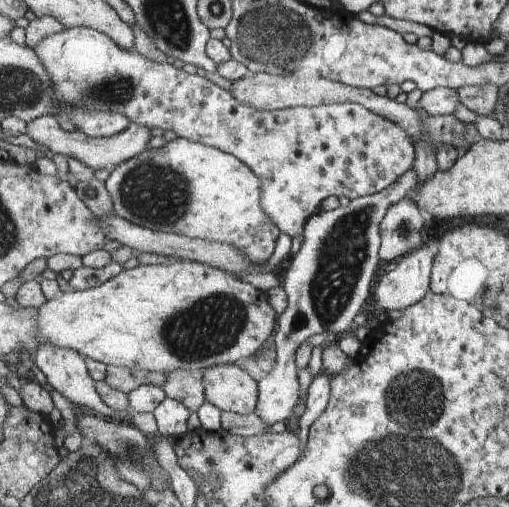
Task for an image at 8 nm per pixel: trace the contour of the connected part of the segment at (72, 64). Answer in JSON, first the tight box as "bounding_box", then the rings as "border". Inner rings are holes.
{"bounding_box":[33,27,417,237],"border":[[[72,27],[72,28],[65,28],[62,32],[59,32],[58,34],[53,34],[50,35],[49,37],[46,37],[45,40],[42,40],[40,42],[40,45],[36,45],[33,48],[36,52],[36,54],[39,56],[41,62],[45,66],[45,68],[48,70],[50,74],[50,78],[53,79],[53,90],[56,91],[57,93],[55,94],[55,100],[58,103],[61,103],[62,105],[71,105],[72,107],[82,107],[84,106],[86,109],[90,109],[91,111],[108,111],[111,113],[120,113],[123,115],[126,115],[133,123],[136,124],[141,124],[144,125],[145,127],[148,127],[149,129],[152,128],[161,128],[164,131],[165,130],[172,130],[178,137],[182,137],[188,140],[191,140],[192,142],[195,143],[202,143],[211,147],[216,147],[219,148],[220,150],[226,151],[227,153],[232,153],[234,156],[237,156],[239,159],[242,159],[247,165],[262,179],[263,182],[263,199],[262,199],[262,206],[264,207],[264,210],[266,211],[266,214],[269,214],[270,218],[273,218],[273,221],[276,222],[278,225],[278,228],[286,234],[288,234],[290,237],[292,236],[298,236],[298,234],[301,234],[303,236],[303,230],[305,229],[305,226],[307,225],[307,222],[309,221],[310,216],[312,214],[316,214],[316,212],[319,212],[318,206],[320,206],[320,202],[322,200],[326,200],[328,196],[346,196],[348,197],[351,201],[353,201],[355,198],[358,197],[363,197],[366,195],[371,195],[374,193],[379,193],[381,190],[384,190],[385,188],[388,188],[388,186],[392,185],[393,182],[396,182],[398,178],[400,178],[403,174],[406,174],[410,169],[414,168],[415,162],[417,161],[417,147],[416,147],[416,142],[413,138],[413,136],[403,127],[400,126],[398,123],[392,122],[390,119],[384,118],[384,116],[376,114],[374,111],[368,110],[365,106],[362,106],[361,104],[358,103],[332,103],[330,105],[318,105],[317,107],[288,107],[287,109],[284,110],[277,110],[277,111],[261,111],[258,109],[255,109],[254,107],[249,107],[248,105],[238,102],[237,98],[234,98],[234,95],[228,91],[224,90],[224,88],[220,88],[218,84],[214,84],[214,82],[210,82],[208,78],[205,78],[204,75],[200,75],[197,73],[195,74],[190,74],[190,72],[186,72],[186,70],[176,68],[174,64],[169,64],[167,62],[161,63],[155,60],[150,60],[147,56],[144,56],[142,53],[138,52],[138,49],[125,49],[122,48],[117,42],[114,42],[114,39],[111,39],[107,34],[104,34],[103,32],[100,32],[99,30],[90,28],[90,27]]]}

